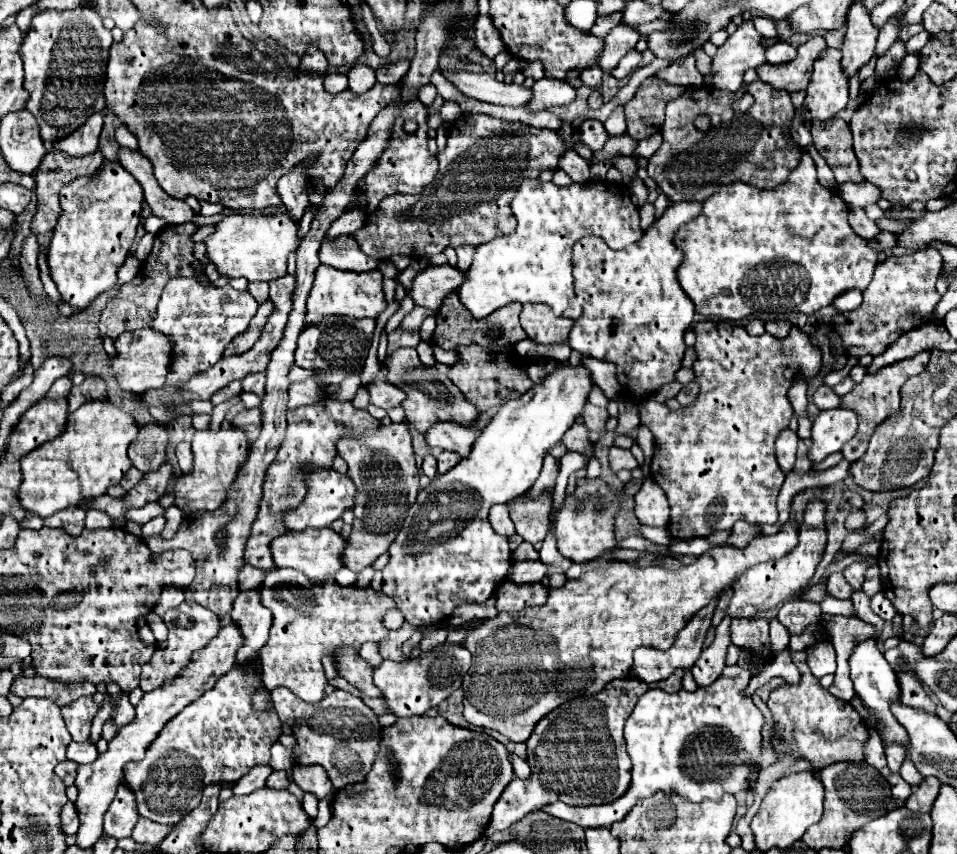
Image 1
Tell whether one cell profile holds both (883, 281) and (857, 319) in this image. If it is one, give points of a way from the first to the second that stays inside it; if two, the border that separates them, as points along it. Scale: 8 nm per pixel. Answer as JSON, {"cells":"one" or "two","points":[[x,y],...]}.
{"cells":"one","points":[[872,302]]}

